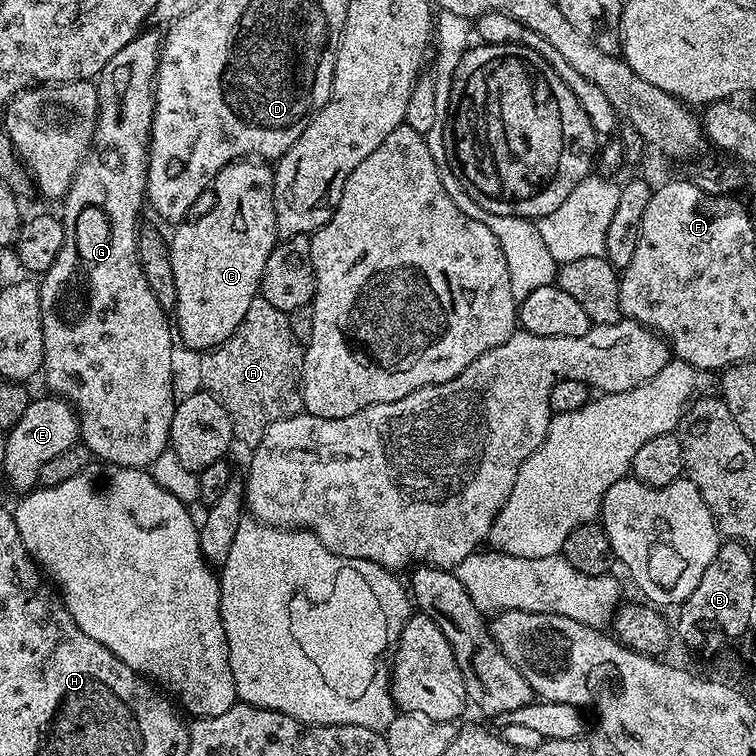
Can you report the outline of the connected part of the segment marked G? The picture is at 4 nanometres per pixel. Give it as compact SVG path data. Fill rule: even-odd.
M141 31L135 36L100 72L95 81L96 93L99 96L100 113L96 119L96 133L92 139L92 148L80 163L76 177L66 197L68 213L63 213L64 241L62 250L58 250L58 258L54 258L54 266L43 273L40 285L40 305L42 306L42 338L44 339L44 367L42 377L49 384L51 391L62 400L67 400L76 409L80 417L80 440L92 451L97 461L105 464L117 464L123 468L151 469L152 463L163 452L170 448L170 426L174 422L174 410L178 403L178 395L172 389L172 340L174 344L174 328L170 323L169 313L154 298L154 290L146 282L144 266L140 263L140 245L138 243L138 227L136 228L136 211L146 204L146 189L148 186L148 139L152 133L152 119L156 105L156 67L160 61L161 33Z

